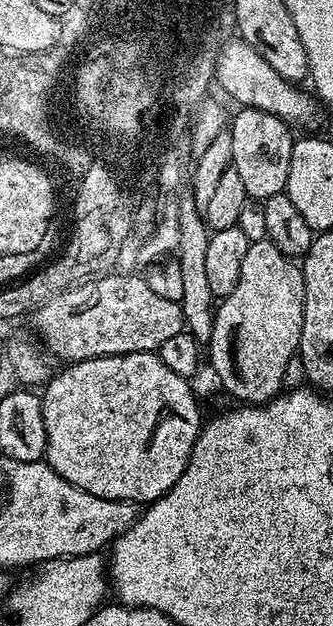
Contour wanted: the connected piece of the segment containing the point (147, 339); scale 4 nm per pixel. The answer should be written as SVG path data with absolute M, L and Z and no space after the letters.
M107 272L79 282L69 290L51 293L33 311L32 318L45 349L55 359L63 358L61 361L66 364L113 354L156 352L164 340L186 330L182 303L156 296L156 292L148 288L145 277L137 273Z

